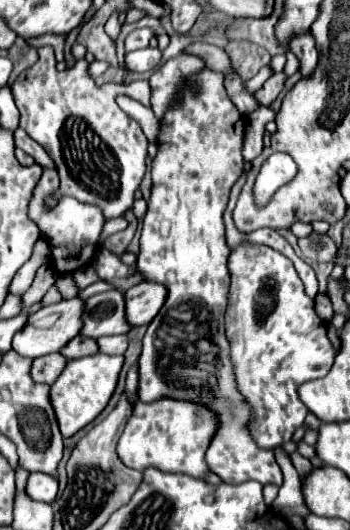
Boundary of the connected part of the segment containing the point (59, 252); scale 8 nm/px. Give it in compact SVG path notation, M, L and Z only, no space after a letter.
M43 170L43 176L41 176L37 188L33 190L33 198L29 202L29 218L39 226L41 232L47 234L47 242L51 248L51 262L53 262L55 270L59 274L63 274L63 272L75 272L91 262L91 258L97 250L101 228L103 228L103 216L101 216L99 208L87 206L69 196L61 196L53 208L47 208L45 198L53 196L57 190L59 190L57 170Z

